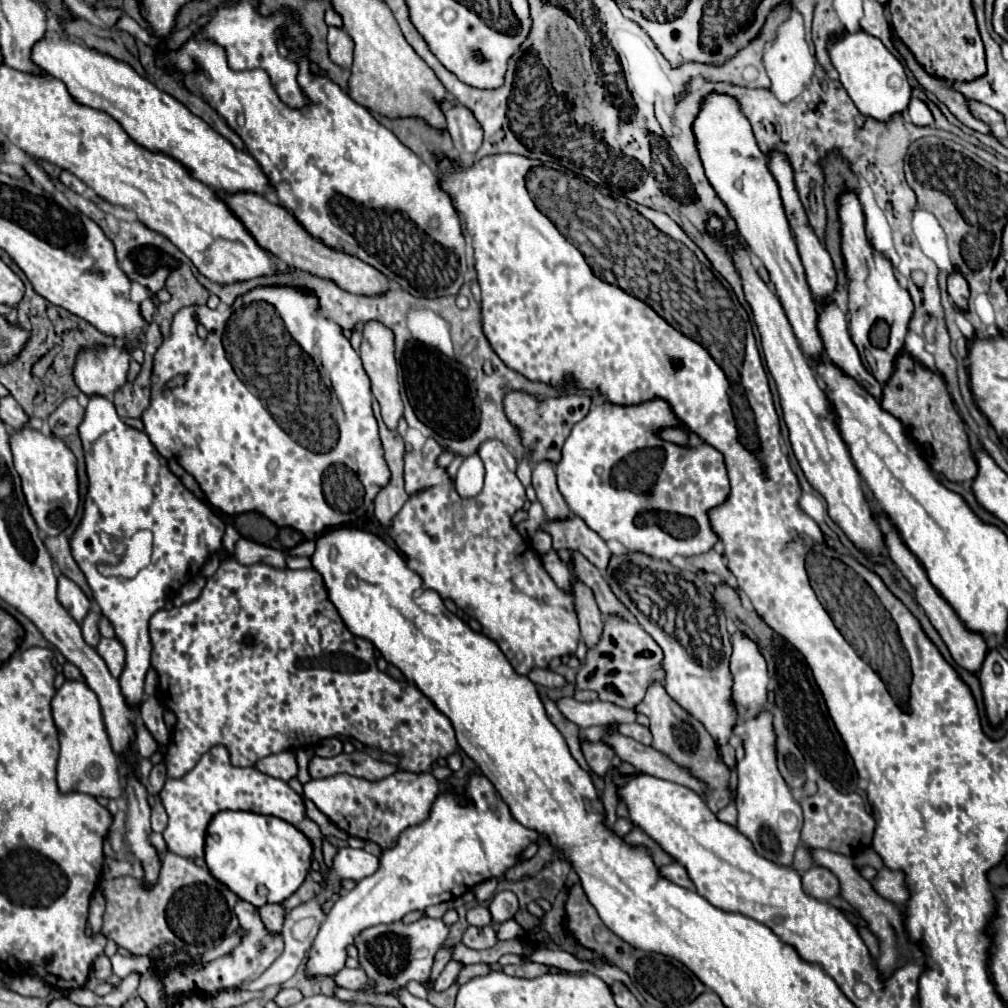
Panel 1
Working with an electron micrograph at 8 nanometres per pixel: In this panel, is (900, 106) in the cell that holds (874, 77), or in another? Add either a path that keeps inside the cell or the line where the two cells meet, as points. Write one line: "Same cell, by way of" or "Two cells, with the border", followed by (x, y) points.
Same cell, by way of (883, 92)

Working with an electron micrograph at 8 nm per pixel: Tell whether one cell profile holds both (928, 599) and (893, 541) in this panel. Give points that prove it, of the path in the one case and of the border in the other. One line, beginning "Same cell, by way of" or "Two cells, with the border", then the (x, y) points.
Same cell, by way of (931, 595)

